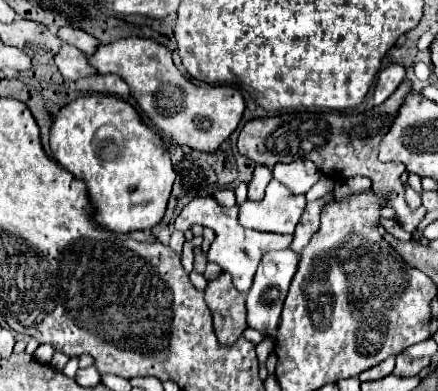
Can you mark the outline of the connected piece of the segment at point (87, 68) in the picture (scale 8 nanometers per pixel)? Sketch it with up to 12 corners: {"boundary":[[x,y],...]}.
{"boundary":[[63,43],[57,53],[61,75],[69,81],[89,77],[95,69],[85,53]]}

